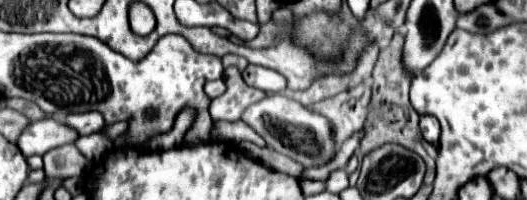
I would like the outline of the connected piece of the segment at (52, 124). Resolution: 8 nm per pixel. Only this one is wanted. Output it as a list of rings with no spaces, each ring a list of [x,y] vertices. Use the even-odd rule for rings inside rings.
[[[45,118],[39,122],[31,122],[29,128],[21,134],[17,146],[23,156],[45,154],[51,148],[59,148],[63,144],[73,144],[79,138],[79,132],[55,118]]]

